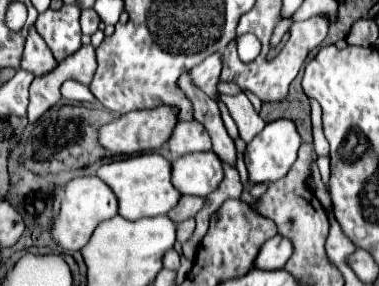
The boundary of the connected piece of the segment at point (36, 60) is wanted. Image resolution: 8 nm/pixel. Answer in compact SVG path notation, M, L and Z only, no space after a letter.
M31 27L25 43L21 69L31 71L35 77L41 77L51 73L55 67L57 67L55 57L49 53L49 47L41 41L41 37L35 33L35 27Z

